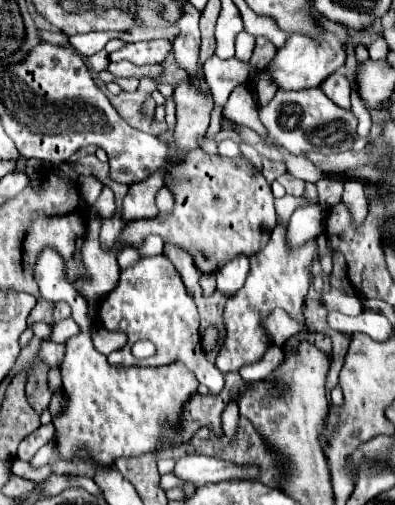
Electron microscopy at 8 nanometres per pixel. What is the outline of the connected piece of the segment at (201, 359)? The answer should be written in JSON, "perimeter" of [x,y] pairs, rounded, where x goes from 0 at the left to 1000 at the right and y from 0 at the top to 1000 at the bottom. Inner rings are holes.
{"perimeter":[[[408,503],[352,515],[337,531],[306,539],[301,562],[281,582],[266,582],[251,602],[246,634],[266,642],[271,653],[322,661],[322,681],[306,693],[291,693],[271,705],[271,713],[291,725],[418,725],[438,713],[463,713],[478,733],[499,745],[504,760],[524,764],[534,780],[554,780],[570,764],[570,741],[544,729],[539,717],[524,713],[509,665],[504,665],[504,622],[489,590],[473,582],[468,562],[438,523]],[[372,669],[392,681],[392,705],[372,713],[347,713],[332,701],[332,685],[342,673]]]}

